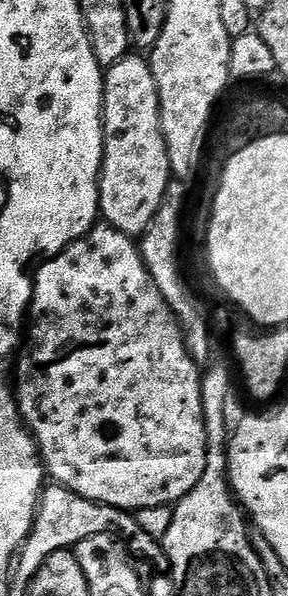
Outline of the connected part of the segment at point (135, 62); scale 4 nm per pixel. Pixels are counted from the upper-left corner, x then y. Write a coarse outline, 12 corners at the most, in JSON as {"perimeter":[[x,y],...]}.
{"perimeter":[[150,60],[103,82],[102,220],[142,238],[172,180]]}

